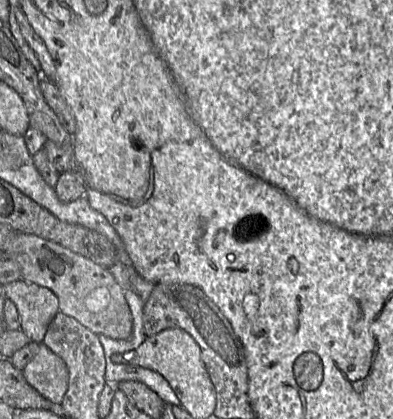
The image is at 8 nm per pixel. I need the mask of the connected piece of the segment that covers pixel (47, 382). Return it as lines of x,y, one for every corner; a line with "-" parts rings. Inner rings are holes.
40,345
22,372
26,381
42,396
53,403
62,402
68,389
68,368
64,360
46,345

